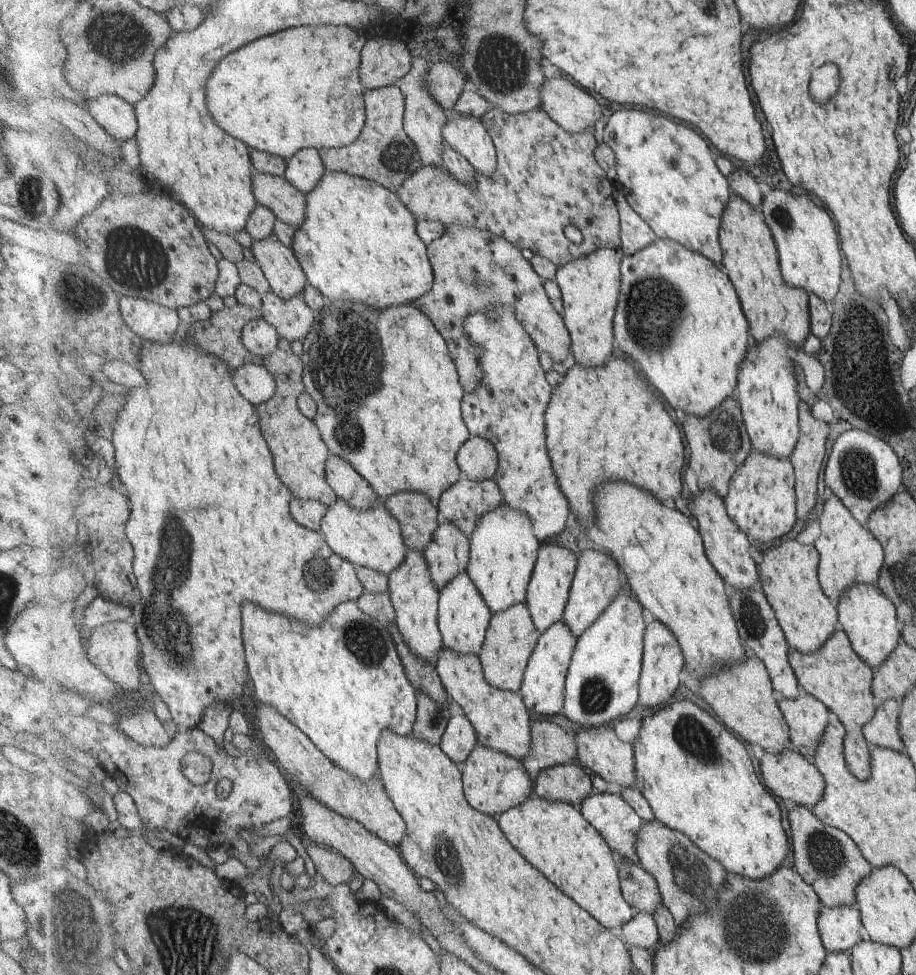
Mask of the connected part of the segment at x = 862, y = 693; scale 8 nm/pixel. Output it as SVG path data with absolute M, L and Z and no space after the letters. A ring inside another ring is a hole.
M839 627L830 639L812 653L790 649L790 663L801 688L815 695L835 713L845 725L844 757L847 768L859 780L866 781L872 775L872 745L863 732L864 726L873 720L877 707L873 684L875 669L871 668L856 652L846 631Z

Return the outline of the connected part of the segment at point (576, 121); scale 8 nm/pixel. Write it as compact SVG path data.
M563 74L546 79L540 93L540 108L546 110L565 130L582 133L603 117L603 108L589 91L574 86L571 80L563 78Z

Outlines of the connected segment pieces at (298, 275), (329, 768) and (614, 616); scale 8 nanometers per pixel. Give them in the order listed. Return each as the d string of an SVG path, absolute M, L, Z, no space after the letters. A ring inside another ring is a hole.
M275 232L269 238L253 240L251 251L275 294L282 299L303 295L308 283L306 271L293 248L285 246Z
M261 704L260 708L252 711L258 719L262 738L276 756L277 762L291 776L294 789L295 784L299 784L301 790L305 790L342 815L358 820L385 842L399 847L406 835L407 825L403 815L384 789L381 776L375 775L370 781L365 782L331 760L310 736L292 723L275 705Z
M621 594L601 613L601 616L579 637L570 672L566 678L566 704L562 712L577 726L593 727L638 712L640 677L644 661L646 628L650 621L643 603L634 595Z

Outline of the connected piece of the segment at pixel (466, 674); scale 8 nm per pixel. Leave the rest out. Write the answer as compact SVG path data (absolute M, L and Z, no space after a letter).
M443 646L435 665L449 696L462 707L464 714L473 723L479 743L521 760L530 753L534 715L521 692L495 688L486 679L478 654L463 654Z

